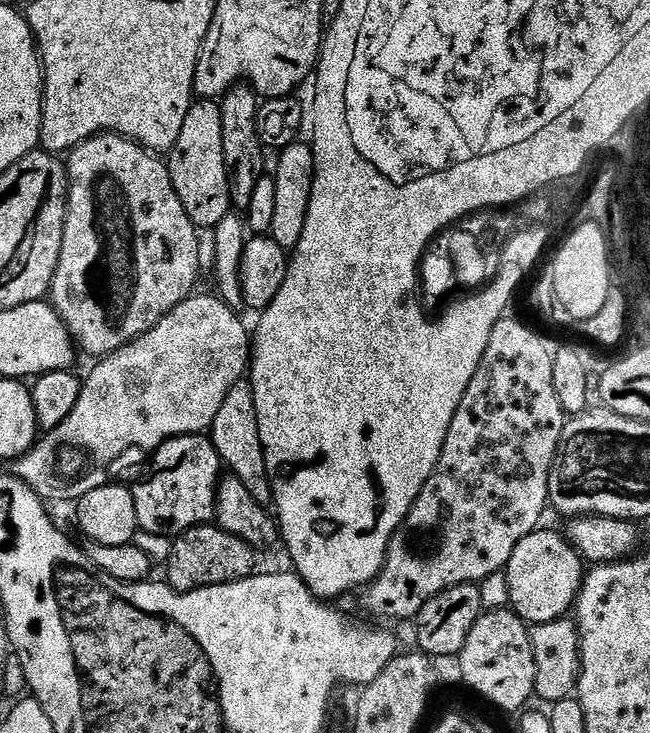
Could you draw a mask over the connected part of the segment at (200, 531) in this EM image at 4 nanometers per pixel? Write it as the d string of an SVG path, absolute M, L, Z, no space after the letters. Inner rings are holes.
M211 523L201 524L171 541L172 553L168 556L166 583L175 592L193 592L206 586L222 586L244 580L257 571L257 549L251 548L242 538L234 538L226 530Z

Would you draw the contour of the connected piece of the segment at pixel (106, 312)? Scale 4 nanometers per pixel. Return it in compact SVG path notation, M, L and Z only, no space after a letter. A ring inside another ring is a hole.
M101 134L92 136L86 142L82 142L77 148L71 149L66 156L66 167L68 169L68 209L66 210L66 222L62 234L62 254L58 262L57 272L53 276L50 291L50 303L60 315L60 321L68 327L68 332L81 353L95 358L103 358L111 352L117 352L122 346L126 346L132 340L136 340L146 330L158 326L174 306L178 306L189 296L193 295L196 279L202 274L199 262L199 244L201 233L190 222L190 214L182 210L182 202L170 182L168 165L157 153L148 151L141 144L127 140L124 136L115 134Z

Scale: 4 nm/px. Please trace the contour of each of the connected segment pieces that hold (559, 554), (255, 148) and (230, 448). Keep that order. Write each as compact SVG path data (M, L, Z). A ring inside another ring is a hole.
M537 530L526 534L514 554L510 554L507 566L510 582L510 608L531 626L542 622L565 619L573 611L580 587L586 575L585 561L572 549L572 543L556 532Z
M241 82L224 93L219 105L222 110L222 138L224 139L232 207L236 210L247 210L250 206L250 198L254 194L254 186L266 172L264 168L266 149L258 138L258 122L256 121L258 97L252 87Z
M247 379L239 380L234 386L230 386L230 394L226 394L222 406L218 409L218 414L214 414L214 422L210 429L210 439L216 448L216 453L220 455L223 467L231 475L238 477L242 486L254 494L254 502L265 506L272 504L272 484L268 480L266 470L266 454L262 450L262 438L258 434L258 410L254 410L254 390Z

